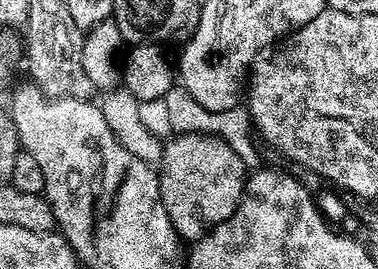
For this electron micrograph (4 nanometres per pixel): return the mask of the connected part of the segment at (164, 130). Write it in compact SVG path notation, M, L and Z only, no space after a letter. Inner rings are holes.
M173 85L162 100L144 100L138 107L138 116L142 124L152 134L164 139L177 133L209 133L212 136L223 138L225 143L242 159L245 168L254 169L260 164L260 155L250 137L252 133L251 117L247 108L239 105L230 111L207 111L186 89L181 85Z

